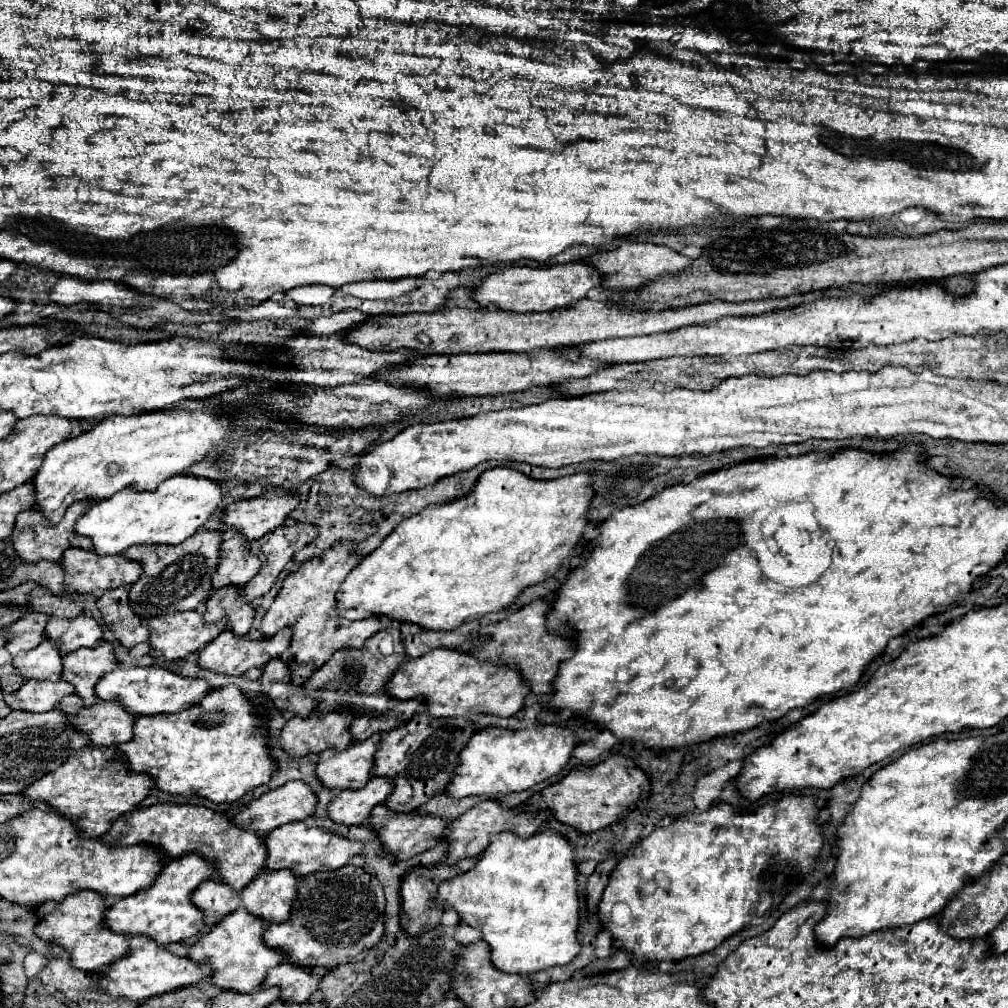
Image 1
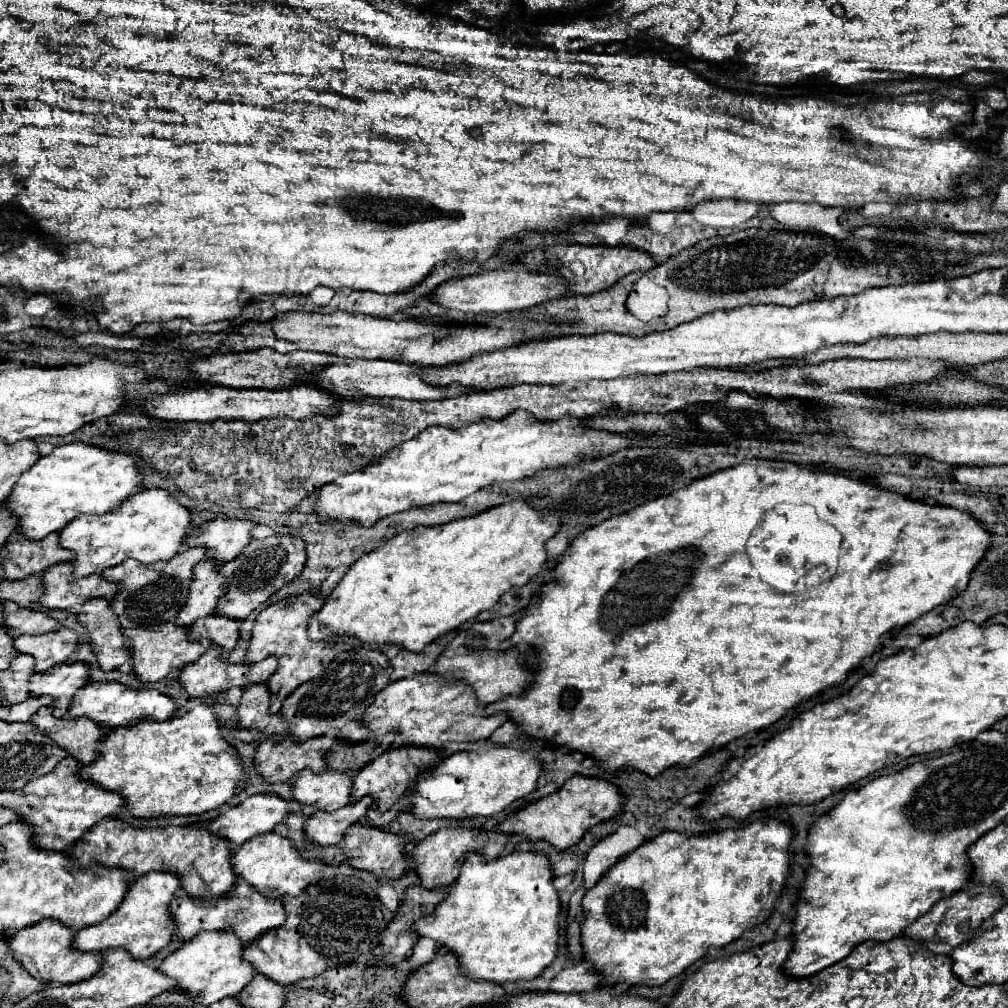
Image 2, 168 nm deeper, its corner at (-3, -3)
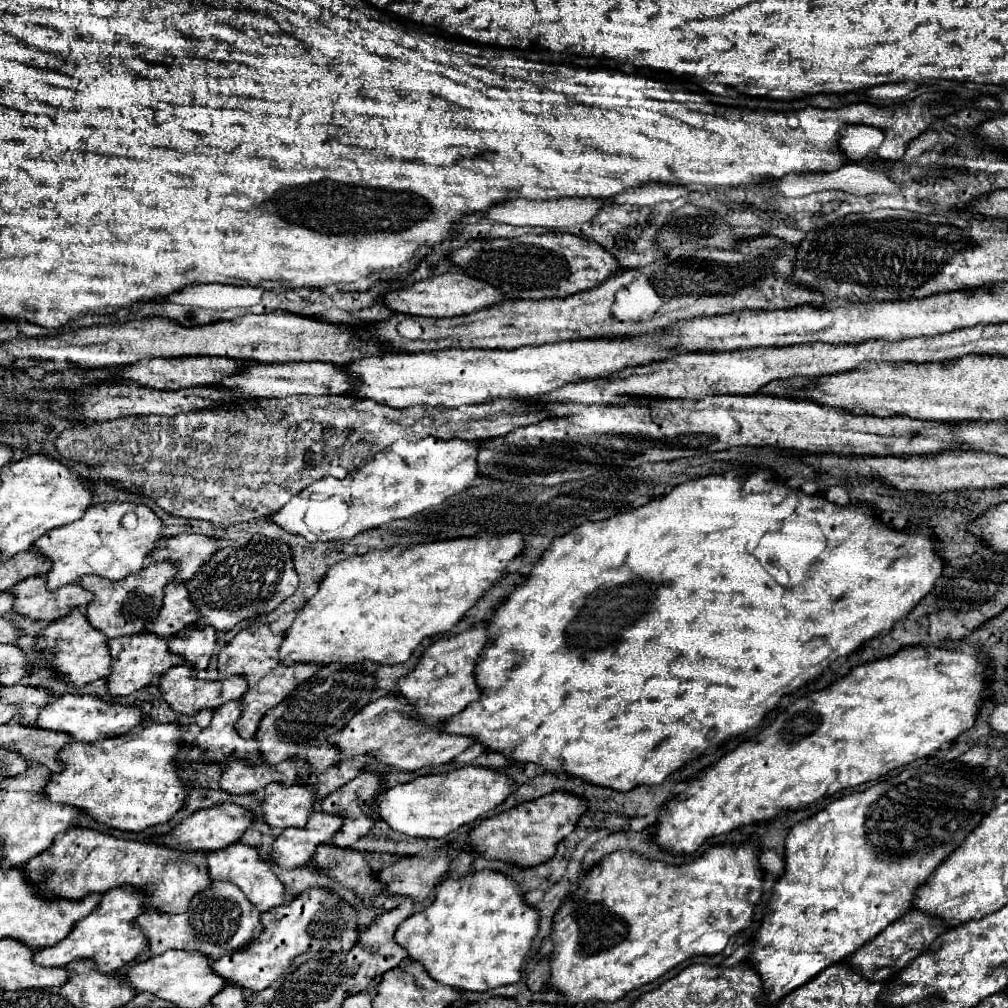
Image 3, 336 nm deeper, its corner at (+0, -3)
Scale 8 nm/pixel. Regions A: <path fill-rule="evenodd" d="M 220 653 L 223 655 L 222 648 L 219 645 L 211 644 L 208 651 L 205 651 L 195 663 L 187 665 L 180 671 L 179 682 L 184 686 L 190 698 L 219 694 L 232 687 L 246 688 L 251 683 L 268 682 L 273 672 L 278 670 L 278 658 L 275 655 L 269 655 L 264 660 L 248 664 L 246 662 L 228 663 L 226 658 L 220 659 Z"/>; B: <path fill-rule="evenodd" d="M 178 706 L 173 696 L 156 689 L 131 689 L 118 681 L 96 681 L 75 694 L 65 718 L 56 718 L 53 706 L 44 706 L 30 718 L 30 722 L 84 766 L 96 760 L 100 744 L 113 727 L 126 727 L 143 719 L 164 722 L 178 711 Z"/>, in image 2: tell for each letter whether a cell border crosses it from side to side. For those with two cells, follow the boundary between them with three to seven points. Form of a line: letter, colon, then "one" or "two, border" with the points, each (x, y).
A: one
B: two, border (65, 718), (85, 715), (101, 725), (107, 725), (111, 728)

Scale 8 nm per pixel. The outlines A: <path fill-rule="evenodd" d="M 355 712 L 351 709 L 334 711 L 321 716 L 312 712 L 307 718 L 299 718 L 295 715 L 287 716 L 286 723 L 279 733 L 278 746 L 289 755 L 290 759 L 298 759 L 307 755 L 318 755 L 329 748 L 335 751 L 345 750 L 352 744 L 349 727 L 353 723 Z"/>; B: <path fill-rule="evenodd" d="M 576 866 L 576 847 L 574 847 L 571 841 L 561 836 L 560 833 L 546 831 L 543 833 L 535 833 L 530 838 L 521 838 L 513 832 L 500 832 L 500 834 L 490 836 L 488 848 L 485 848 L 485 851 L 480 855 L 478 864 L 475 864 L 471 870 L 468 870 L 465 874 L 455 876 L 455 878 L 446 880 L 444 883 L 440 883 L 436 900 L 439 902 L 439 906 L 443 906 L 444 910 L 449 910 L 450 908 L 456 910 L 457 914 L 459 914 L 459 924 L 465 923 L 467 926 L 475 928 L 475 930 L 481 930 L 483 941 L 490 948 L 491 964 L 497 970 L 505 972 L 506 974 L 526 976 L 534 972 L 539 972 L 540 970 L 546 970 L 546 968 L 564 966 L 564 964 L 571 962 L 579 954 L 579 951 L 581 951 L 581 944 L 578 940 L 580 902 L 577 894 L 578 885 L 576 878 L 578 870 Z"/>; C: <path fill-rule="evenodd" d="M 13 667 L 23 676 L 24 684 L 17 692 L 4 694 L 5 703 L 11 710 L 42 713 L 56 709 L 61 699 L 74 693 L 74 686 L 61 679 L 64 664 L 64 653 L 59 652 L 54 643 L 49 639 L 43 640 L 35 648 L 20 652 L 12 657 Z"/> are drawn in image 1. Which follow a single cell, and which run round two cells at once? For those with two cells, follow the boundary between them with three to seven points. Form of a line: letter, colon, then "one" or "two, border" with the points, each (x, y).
A: one
B: one
C: two, border (61, 679), (30, 679), (24, 683)

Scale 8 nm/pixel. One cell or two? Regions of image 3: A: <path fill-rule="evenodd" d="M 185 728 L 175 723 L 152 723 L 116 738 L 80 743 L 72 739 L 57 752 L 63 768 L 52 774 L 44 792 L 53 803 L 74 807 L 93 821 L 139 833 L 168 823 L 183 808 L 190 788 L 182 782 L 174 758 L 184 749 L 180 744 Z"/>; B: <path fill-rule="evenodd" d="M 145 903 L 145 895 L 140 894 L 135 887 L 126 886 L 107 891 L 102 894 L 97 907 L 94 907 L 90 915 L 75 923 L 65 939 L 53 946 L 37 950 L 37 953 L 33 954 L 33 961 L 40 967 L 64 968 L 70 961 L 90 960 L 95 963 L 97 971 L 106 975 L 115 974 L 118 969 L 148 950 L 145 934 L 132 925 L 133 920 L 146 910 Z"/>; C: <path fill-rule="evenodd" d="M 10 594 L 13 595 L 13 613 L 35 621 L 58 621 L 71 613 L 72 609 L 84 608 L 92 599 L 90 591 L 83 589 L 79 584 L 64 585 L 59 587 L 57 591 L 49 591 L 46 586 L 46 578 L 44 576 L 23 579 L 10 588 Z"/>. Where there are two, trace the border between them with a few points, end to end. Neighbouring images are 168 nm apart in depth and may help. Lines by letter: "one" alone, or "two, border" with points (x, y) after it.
A: one
B: one
C: one

